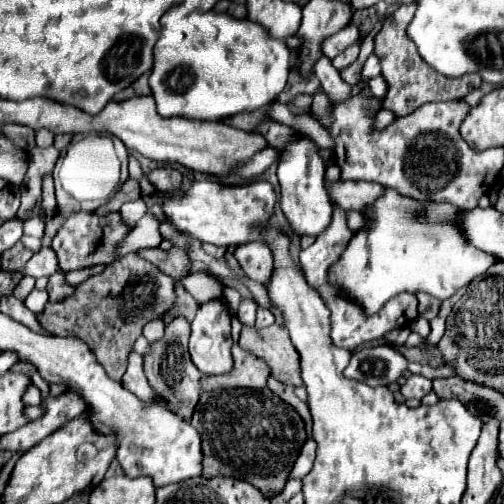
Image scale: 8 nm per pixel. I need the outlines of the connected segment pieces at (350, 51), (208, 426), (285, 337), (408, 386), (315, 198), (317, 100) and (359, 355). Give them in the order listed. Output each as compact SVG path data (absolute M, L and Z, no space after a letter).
M359 44L347 48L343 54L339 54L337 58L333 58L331 62L333 62L333 66L335 66L337 70L343 70L343 68L351 66L351 64L357 60L357 56L359 56Z
M269 388L203 392L191 418L203 442L203 478L233 476L255 484L267 498L281 494L307 440L305 422Z
M279 324L257 330L243 326L239 346L257 358L263 358L271 370L271 376L287 386L303 386L299 352L295 350L287 330Z
M409 376L407 382L401 386L401 394L405 398L417 398L417 400L421 400L431 390L433 390L433 382L423 376Z
M301 138L299 142L287 144L283 148L277 176L279 176L279 184L281 184L281 210L287 216L293 232L299 236L305 236L305 234L317 236L323 230L327 230L327 224L331 224L333 204L323 186L325 164L323 164L321 156L317 154L315 142L309 138Z
M317 88L311 110L313 110L313 116L319 120L319 124L325 126L325 128L329 128L329 124L331 124L331 102L325 96L323 88Z
M371 346L355 350L349 366L345 368L347 378L363 380L369 386L389 386L397 382L407 370L407 358L393 346Z

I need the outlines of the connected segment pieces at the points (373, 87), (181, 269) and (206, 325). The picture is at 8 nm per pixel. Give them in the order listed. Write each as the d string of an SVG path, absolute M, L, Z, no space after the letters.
M375 76L373 82L369 82L369 90L373 92L373 96L377 98L383 98L387 94L387 82L383 76Z
M175 246L171 250L141 248L141 250L137 250L137 254L143 260L153 262L153 266L163 270L163 274L169 274L171 278L181 278L181 276L185 276L189 272L191 260L187 258L187 254L181 248L175 248Z
M209 300L199 306L195 320L191 322L191 338L189 338L189 352L193 364L199 368L203 374L225 374L233 368L233 358L231 358L231 312L225 300Z

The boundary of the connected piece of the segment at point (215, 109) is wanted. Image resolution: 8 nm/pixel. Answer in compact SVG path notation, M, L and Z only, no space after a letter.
M189 12L185 14L181 20L177 22L171 22L171 18L167 18L165 22L161 20L163 28L161 28L161 34L159 34L159 40L155 44L155 64L153 64L153 72L151 72L151 78L149 78L149 84L151 84L151 90L153 90L153 98L157 102L157 110L161 116L181 116L181 118L191 118L191 120L223 120L223 118L229 118L229 116L235 116L239 112L245 112L245 110L257 110L269 102L273 102L277 98L277 94L285 88L287 84L287 76L289 76L289 70L291 70L291 50L285 42L281 40L275 40L275 38L269 38L267 32L243 18L243 20L237 20L229 14L217 14L217 12Z

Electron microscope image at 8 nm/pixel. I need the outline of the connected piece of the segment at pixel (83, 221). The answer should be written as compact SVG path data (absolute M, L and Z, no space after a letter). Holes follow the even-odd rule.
M71 214L59 232L55 234L55 240L51 248L57 252L59 266L63 272L67 270L79 270L85 266L97 266L97 264L109 264L113 262L113 250L117 242L129 232L129 226L121 220L121 216L109 214L109 216L97 216L97 214ZM107 232L111 236L107 236Z

